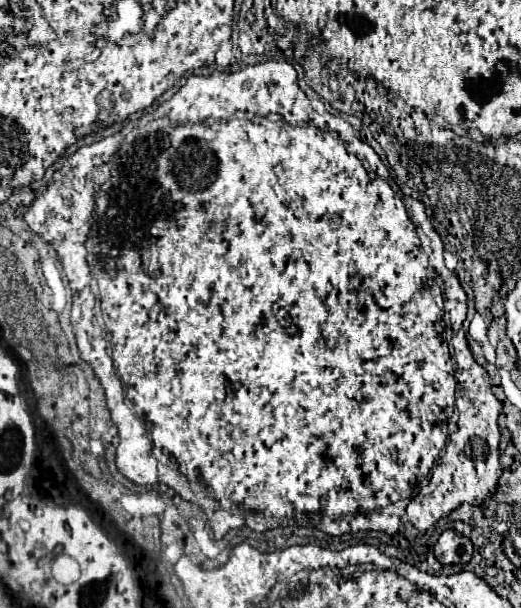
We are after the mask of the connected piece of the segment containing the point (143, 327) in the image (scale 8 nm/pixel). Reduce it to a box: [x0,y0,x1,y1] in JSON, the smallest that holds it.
[25,61,501,539]

